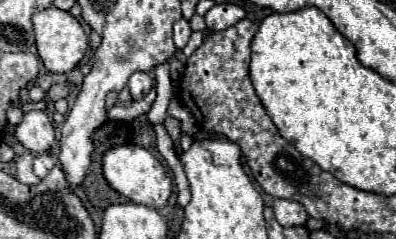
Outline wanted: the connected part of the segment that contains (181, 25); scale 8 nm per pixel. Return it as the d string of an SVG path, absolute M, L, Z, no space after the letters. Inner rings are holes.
M185 18L177 20L177 22L175 22L175 26L173 26L173 40L175 40L175 46L177 46L179 50L181 50L181 48L187 44L189 36L191 36L191 28L189 28L189 22L187 22Z

